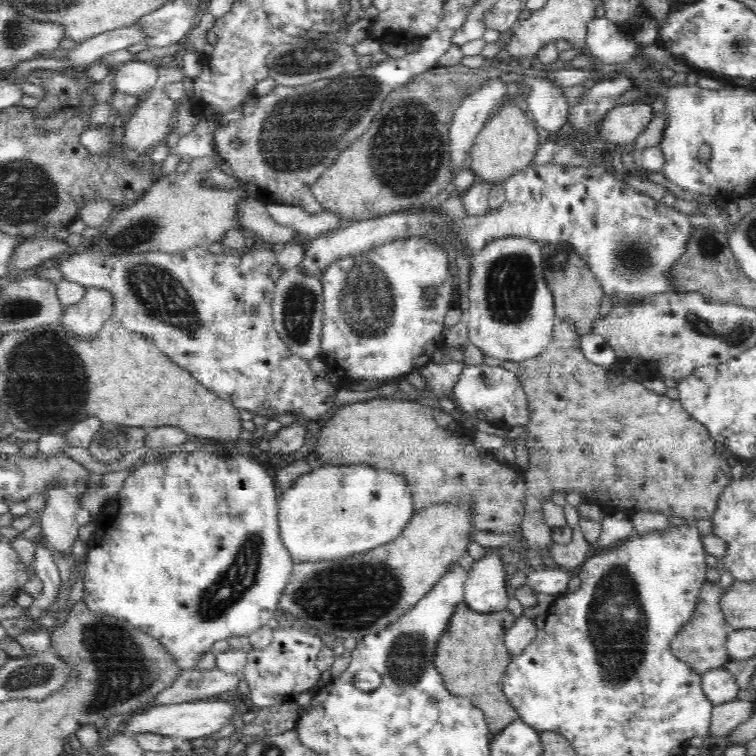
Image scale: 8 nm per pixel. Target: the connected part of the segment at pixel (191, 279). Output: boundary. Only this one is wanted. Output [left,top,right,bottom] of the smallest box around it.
[58,247,339,426]

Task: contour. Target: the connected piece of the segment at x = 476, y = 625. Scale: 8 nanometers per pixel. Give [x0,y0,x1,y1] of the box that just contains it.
[434,601,520,736]

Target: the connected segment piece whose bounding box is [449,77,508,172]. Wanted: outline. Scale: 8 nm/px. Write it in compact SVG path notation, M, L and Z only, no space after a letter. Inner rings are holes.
M496 77L482 84L473 93L467 94L461 102L449 130L449 151L454 172L463 167L478 132L495 112L496 106L506 93L506 82Z

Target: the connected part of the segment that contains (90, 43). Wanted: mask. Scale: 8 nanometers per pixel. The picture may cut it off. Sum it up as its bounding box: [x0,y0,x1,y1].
[66,23,145,72]

